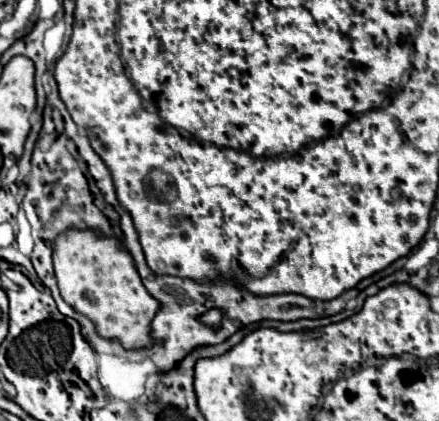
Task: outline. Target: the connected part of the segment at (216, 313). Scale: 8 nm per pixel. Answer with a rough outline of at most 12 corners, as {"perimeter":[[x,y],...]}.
{"perimeter":[[211,308],[197,316],[209,328],[221,328],[223,310]]}

